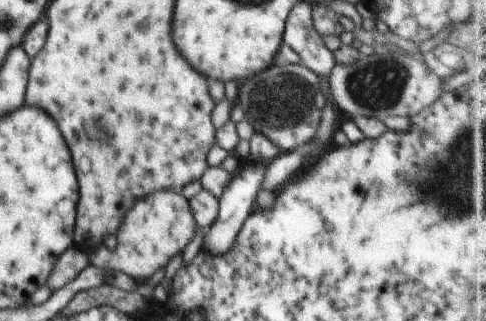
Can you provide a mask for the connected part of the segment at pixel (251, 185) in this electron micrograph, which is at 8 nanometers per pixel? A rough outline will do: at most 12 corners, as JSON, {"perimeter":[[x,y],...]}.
{"perimeter":[[266,163],[234,174],[201,250],[225,255],[255,208]]}

